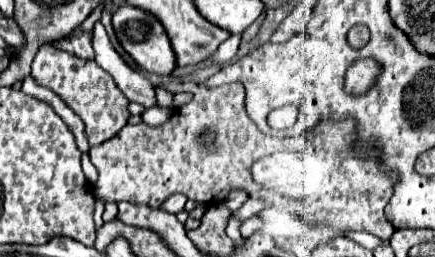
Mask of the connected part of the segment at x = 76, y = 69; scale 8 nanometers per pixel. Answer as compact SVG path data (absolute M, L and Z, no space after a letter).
M44 44L38 48L34 56L32 76L36 78L38 84L52 88L84 120L90 146L96 146L114 138L128 124L128 118L130 118L128 98L116 86L112 76L104 72L96 62L78 60L76 56L70 56L68 52L62 52L54 46Z

